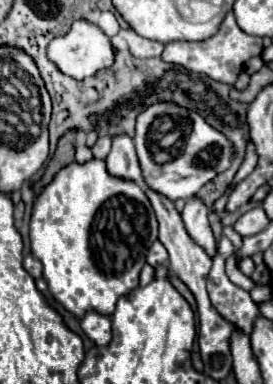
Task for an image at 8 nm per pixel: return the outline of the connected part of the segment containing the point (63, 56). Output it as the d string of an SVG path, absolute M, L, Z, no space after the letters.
M75 21L67 35L55 37L49 43L49 59L53 59L65 75L83 79L113 63L113 47L95 23Z

